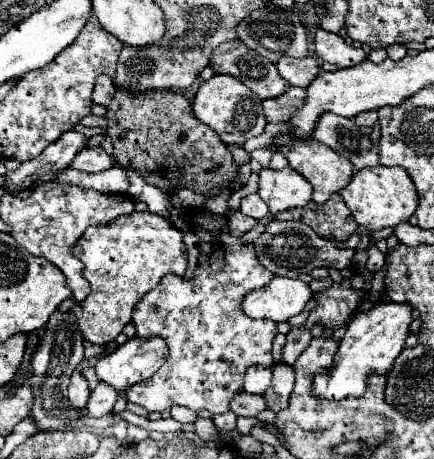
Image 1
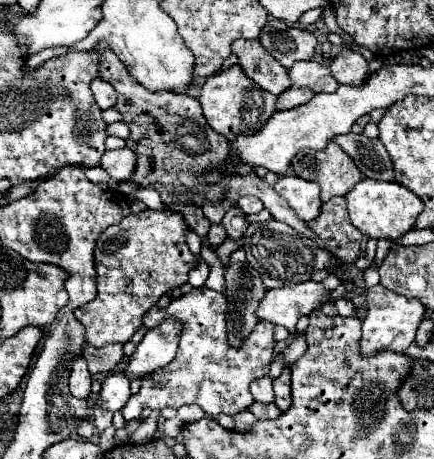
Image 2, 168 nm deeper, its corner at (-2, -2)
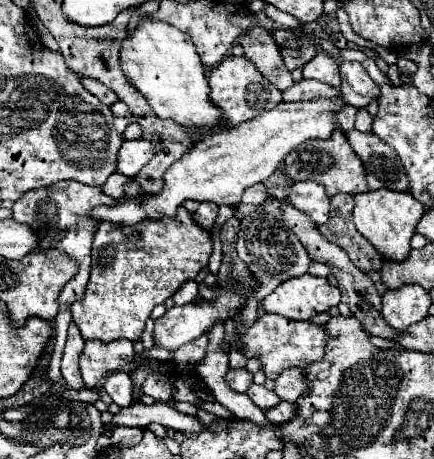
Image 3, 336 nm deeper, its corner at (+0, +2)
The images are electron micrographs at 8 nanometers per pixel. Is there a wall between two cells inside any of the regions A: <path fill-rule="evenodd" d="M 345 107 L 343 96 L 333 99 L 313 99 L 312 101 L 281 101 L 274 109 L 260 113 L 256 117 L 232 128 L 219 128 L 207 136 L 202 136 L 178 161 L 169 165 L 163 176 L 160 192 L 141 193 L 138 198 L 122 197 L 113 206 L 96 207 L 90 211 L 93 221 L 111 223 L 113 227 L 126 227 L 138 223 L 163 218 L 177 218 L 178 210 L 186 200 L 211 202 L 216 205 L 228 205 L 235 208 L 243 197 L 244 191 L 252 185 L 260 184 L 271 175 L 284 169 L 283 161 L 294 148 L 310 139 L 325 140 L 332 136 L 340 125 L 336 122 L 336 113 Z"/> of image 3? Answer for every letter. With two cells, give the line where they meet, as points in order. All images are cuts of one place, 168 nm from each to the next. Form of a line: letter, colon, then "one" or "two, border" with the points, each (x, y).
A: one

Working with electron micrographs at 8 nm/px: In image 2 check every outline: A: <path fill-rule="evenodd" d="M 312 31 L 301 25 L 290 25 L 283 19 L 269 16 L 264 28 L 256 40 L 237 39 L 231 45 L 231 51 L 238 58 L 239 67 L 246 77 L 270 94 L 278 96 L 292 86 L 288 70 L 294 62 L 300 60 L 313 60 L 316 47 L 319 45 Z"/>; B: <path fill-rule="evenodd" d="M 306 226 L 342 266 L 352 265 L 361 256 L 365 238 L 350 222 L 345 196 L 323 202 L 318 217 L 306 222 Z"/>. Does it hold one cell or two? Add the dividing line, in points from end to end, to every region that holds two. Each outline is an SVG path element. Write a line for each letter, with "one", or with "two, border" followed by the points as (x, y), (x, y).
A: two, border (259, 39), (258, 42), (288, 69)
B: one

